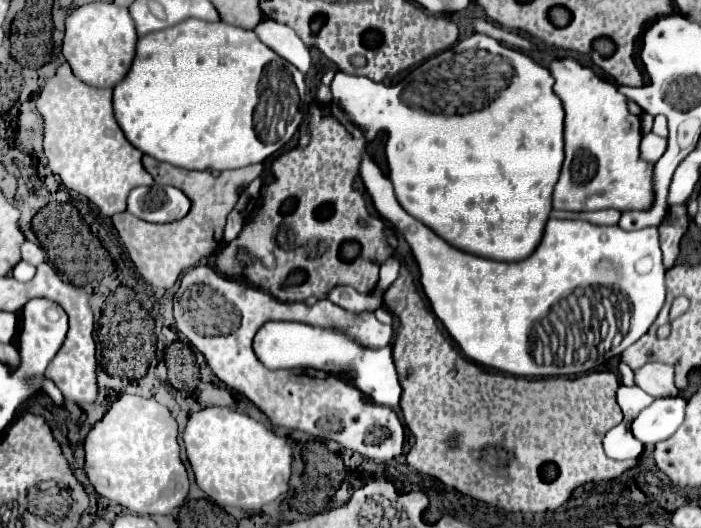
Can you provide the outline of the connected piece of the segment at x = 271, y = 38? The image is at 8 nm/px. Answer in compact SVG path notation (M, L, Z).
M264 20L254 32L260 36L260 40L266 46L270 46L276 54L280 54L284 60L294 64L300 72L308 72L310 52L292 28L278 24L274 20Z

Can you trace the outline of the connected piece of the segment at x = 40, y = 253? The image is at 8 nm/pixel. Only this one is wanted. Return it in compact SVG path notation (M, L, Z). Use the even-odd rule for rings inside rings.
M26 240L20 246L20 252L22 252L22 260L28 262L28 264L32 264L32 266L38 266L40 262L44 262L44 250L38 244L34 244L34 242Z

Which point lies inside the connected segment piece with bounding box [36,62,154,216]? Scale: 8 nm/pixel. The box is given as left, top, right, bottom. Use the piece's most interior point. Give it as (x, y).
(84, 146)

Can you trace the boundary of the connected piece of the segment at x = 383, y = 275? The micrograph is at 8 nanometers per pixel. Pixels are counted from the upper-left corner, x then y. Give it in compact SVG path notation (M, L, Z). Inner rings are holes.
M392 256L392 258L388 258L382 266L380 266L380 288L384 288L384 292L386 292L386 288L398 278L398 270L400 270L400 262Z

